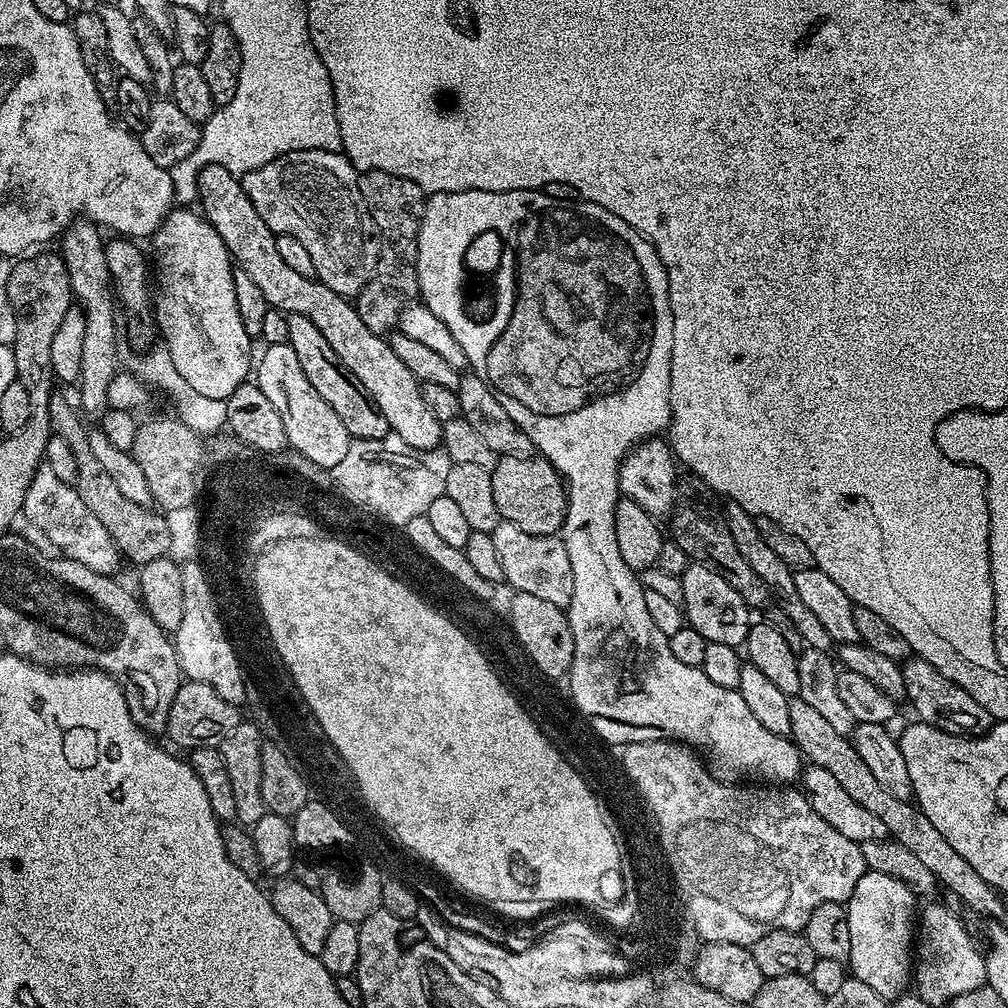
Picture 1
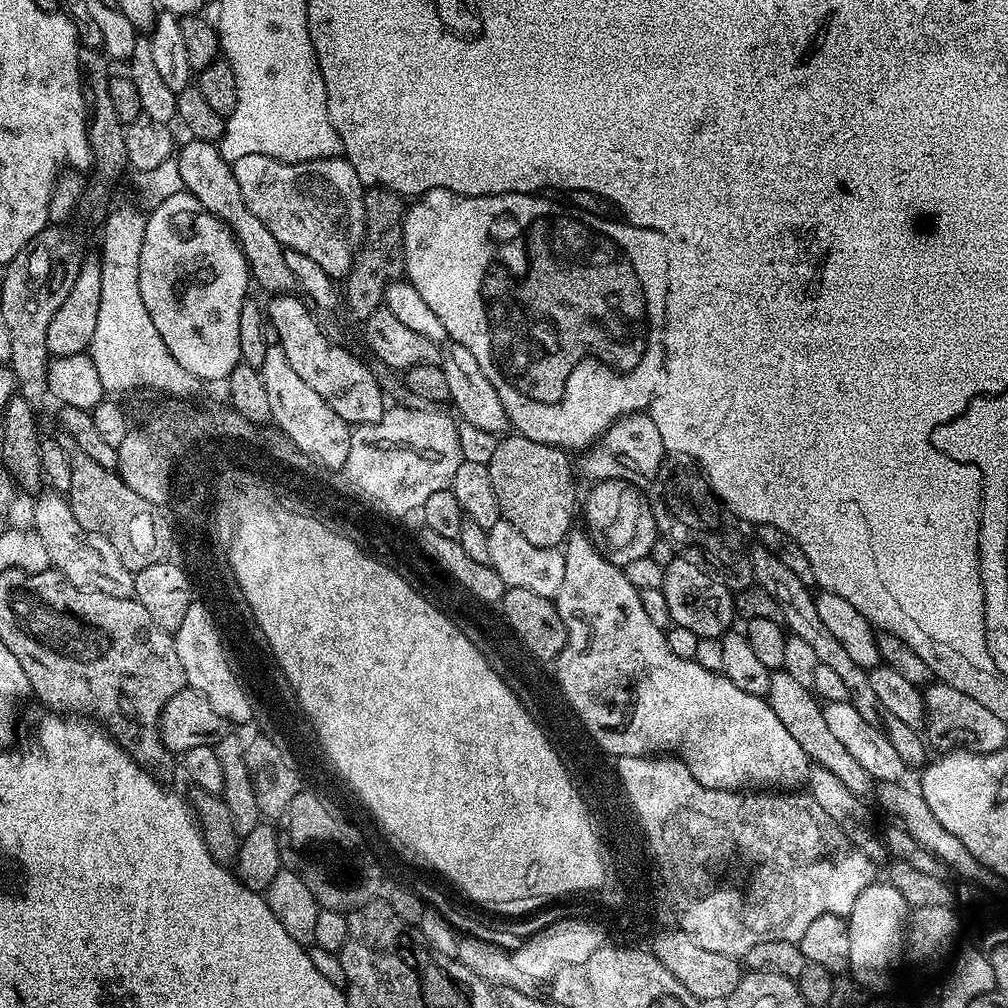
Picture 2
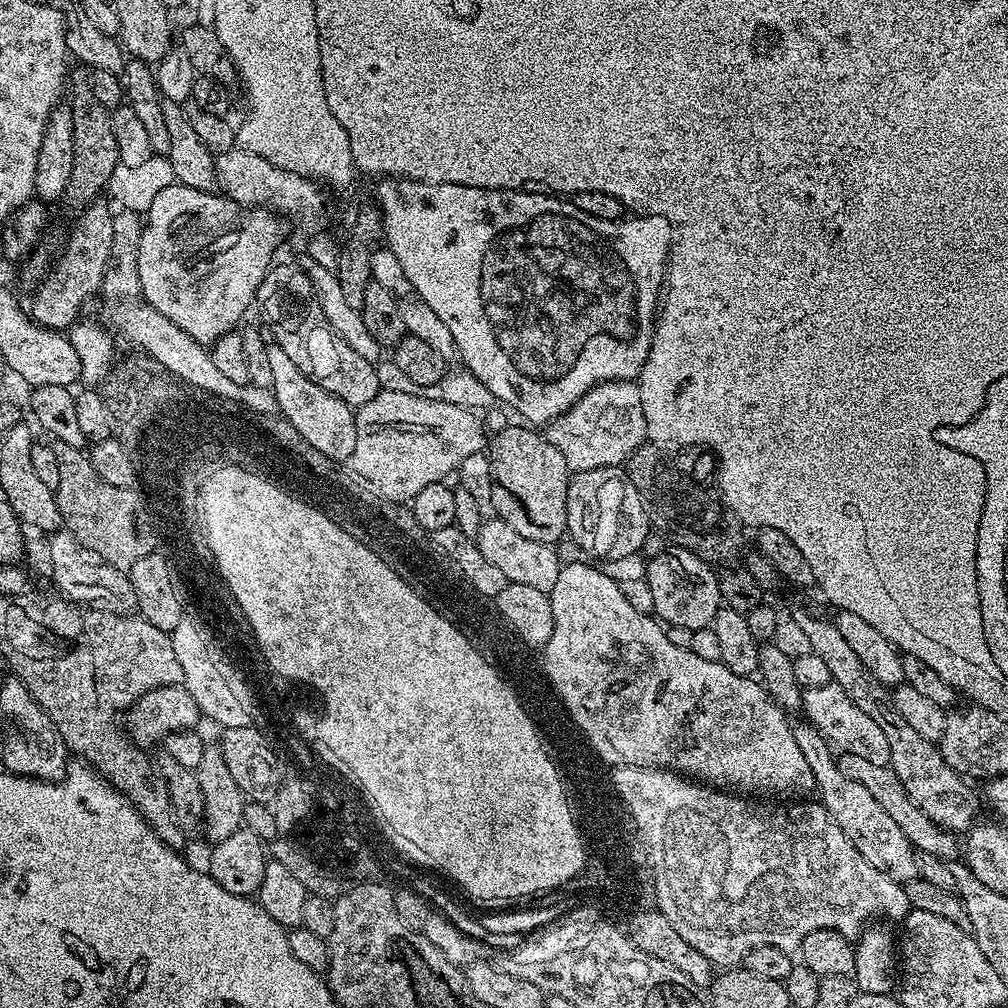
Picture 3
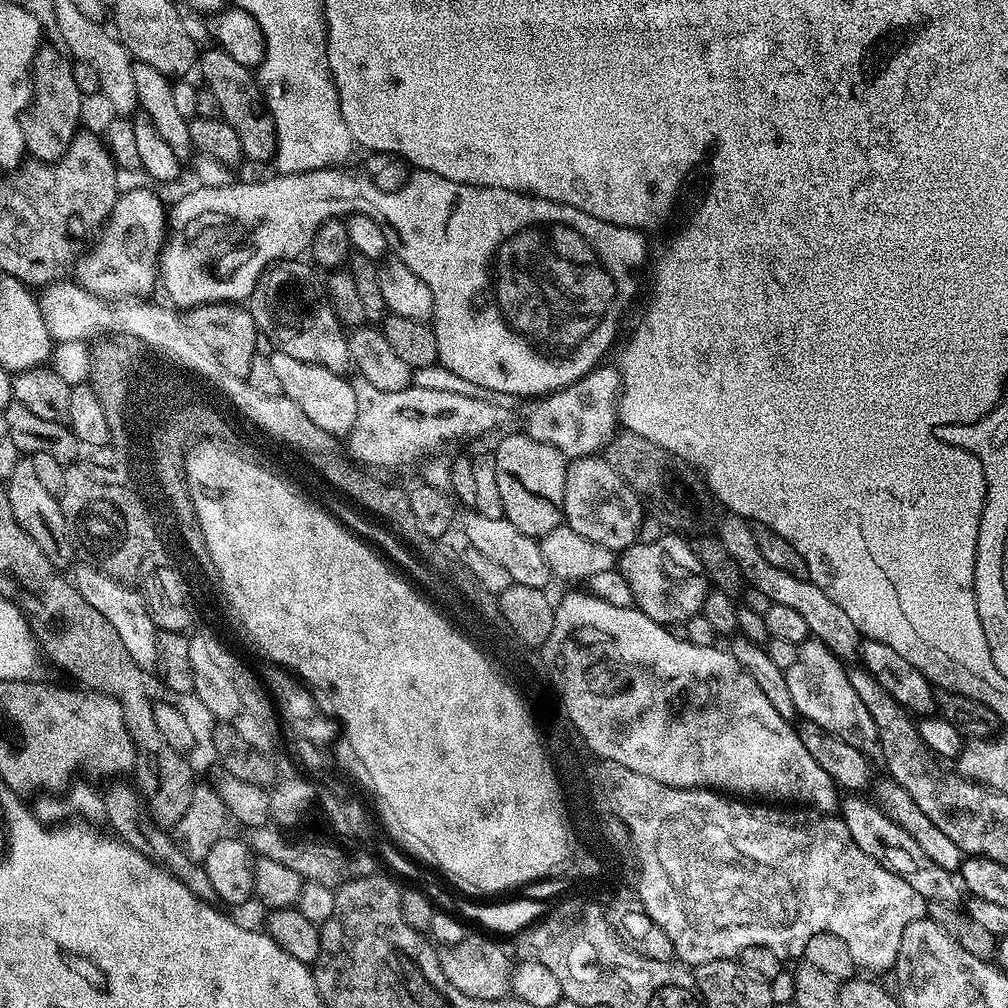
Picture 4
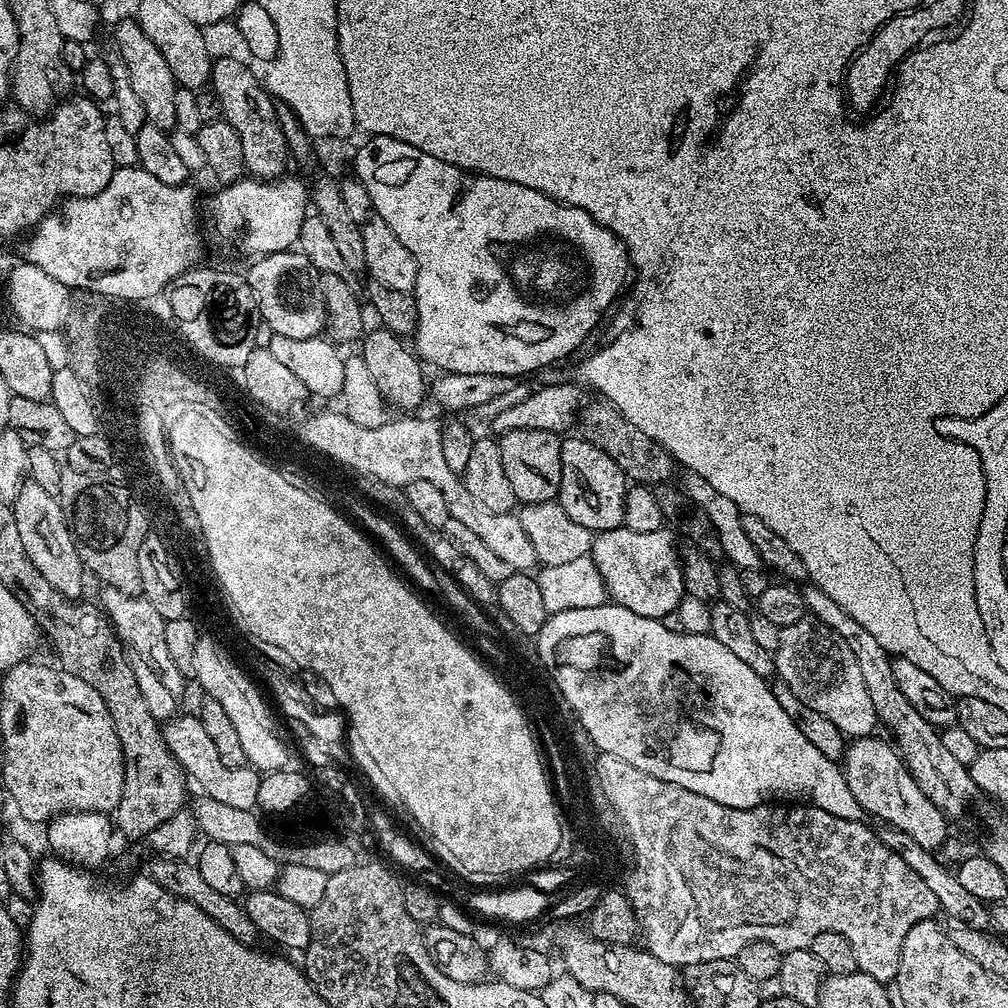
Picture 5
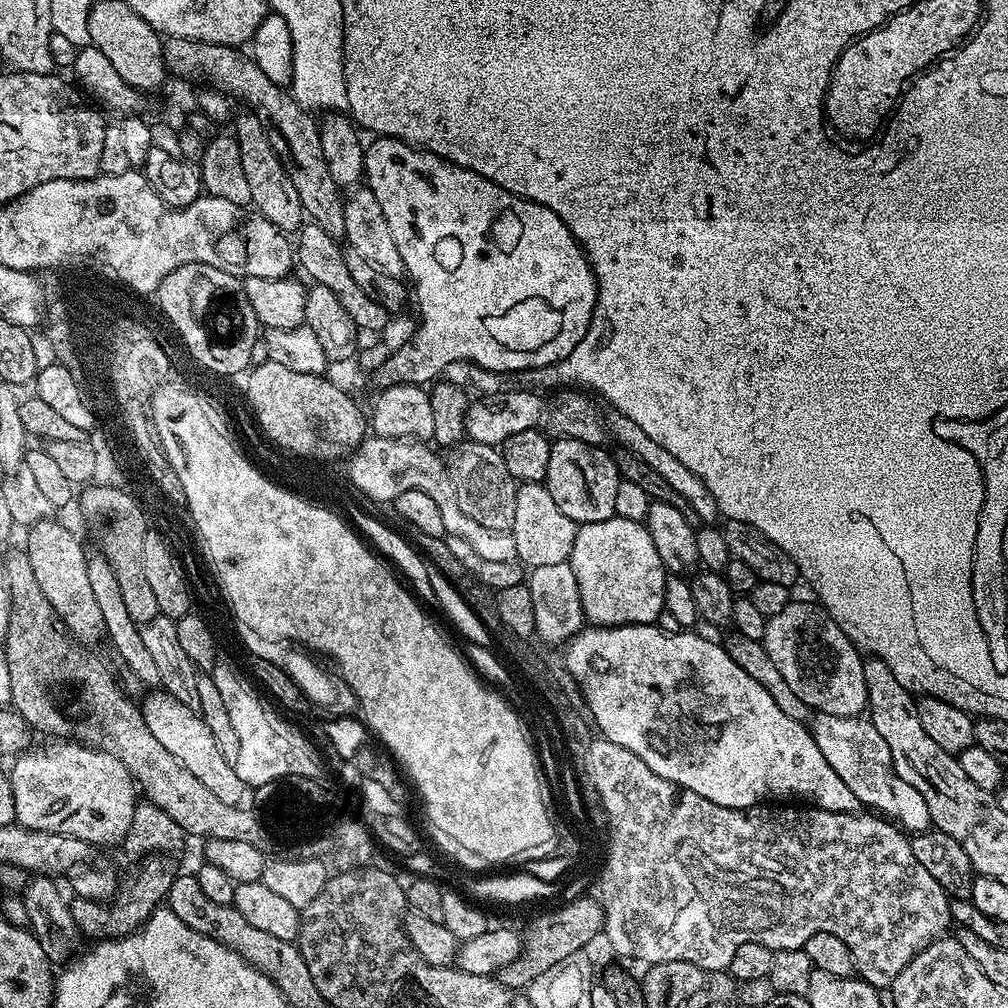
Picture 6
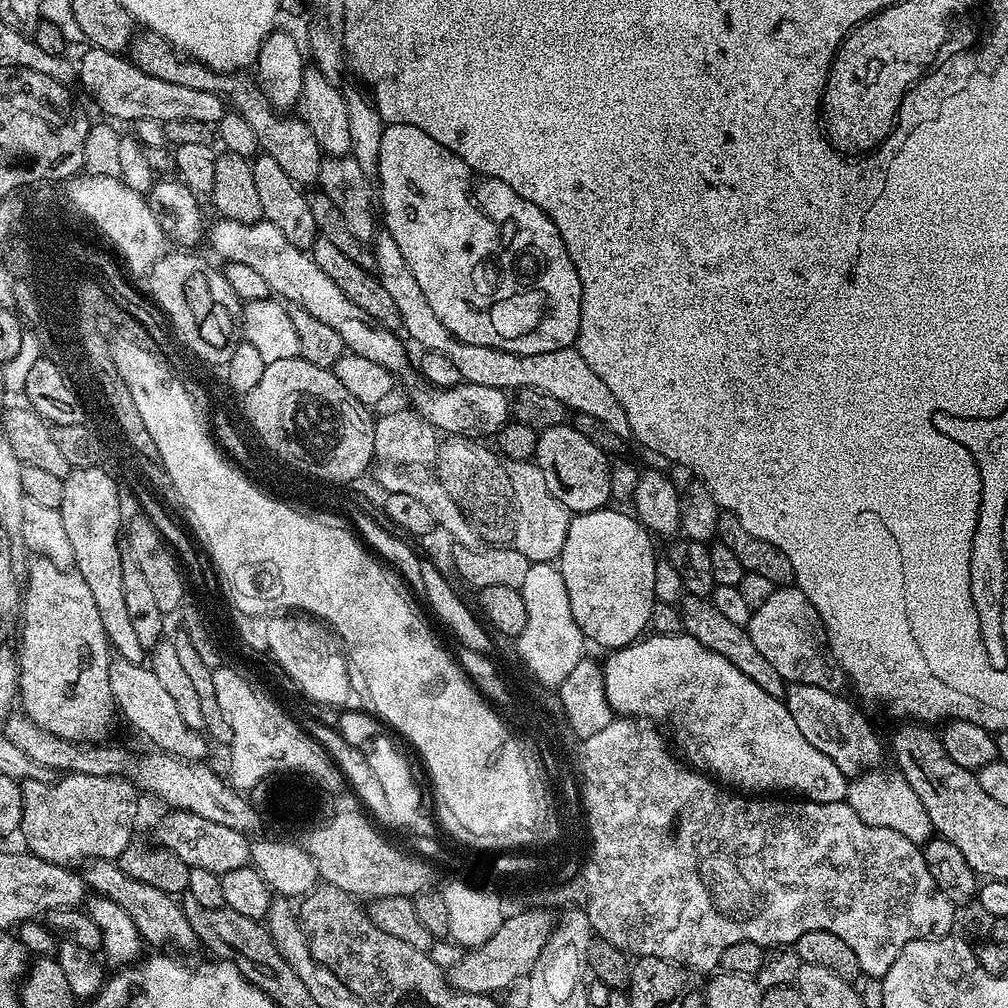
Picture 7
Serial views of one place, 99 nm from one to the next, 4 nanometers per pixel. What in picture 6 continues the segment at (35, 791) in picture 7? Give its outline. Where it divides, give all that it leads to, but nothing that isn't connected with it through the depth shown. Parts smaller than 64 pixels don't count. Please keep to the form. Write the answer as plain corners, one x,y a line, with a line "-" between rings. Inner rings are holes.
68,738
48,742
45,748
40,748
37,752
32,751
25,750
15,757
8,772
8,781
14,794
15,823
35,832
66,834
93,846
119,845
129,829
130,818
138,803
138,789
126,766
122,766
122,762
114,758
114,754
106,754
101,748
93,748
83,742
73,742

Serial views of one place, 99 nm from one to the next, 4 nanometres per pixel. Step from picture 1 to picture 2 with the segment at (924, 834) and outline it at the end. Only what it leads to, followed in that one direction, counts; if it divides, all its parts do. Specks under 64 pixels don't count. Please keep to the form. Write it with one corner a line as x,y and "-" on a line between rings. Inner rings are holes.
772,673
770,680
770,690
766,697
774,714
778,720
782,722
782,726
786,727
790,736
798,742
798,746
809,758
809,761
815,767
830,770
830,774
834,774
834,778
838,778
838,782
842,782
842,786
846,786
846,790
850,790
854,795
861,798
870,797
874,792
874,781
872,775
862,767
853,755
849,754
846,747
841,744
839,739
833,735
828,723
826,723
823,705
819,702
817,695
809,688
795,680
781,676
779,673

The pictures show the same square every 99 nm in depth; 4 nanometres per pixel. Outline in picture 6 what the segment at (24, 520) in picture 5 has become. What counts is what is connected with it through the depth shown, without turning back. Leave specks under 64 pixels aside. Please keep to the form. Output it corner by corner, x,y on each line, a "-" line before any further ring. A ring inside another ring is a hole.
56,518
40,520
37,524
31,525
27,529
28,545
26,551
30,567
34,569
34,578
38,578
38,586
42,588
42,594
46,602
50,602
53,611
56,612
56,619
77,641
96,640
105,635
104,623
102,622
102,610
94,599
94,593
90,586
90,581
86,575
88,556
84,548
80,545
80,540
64,524
59,524

